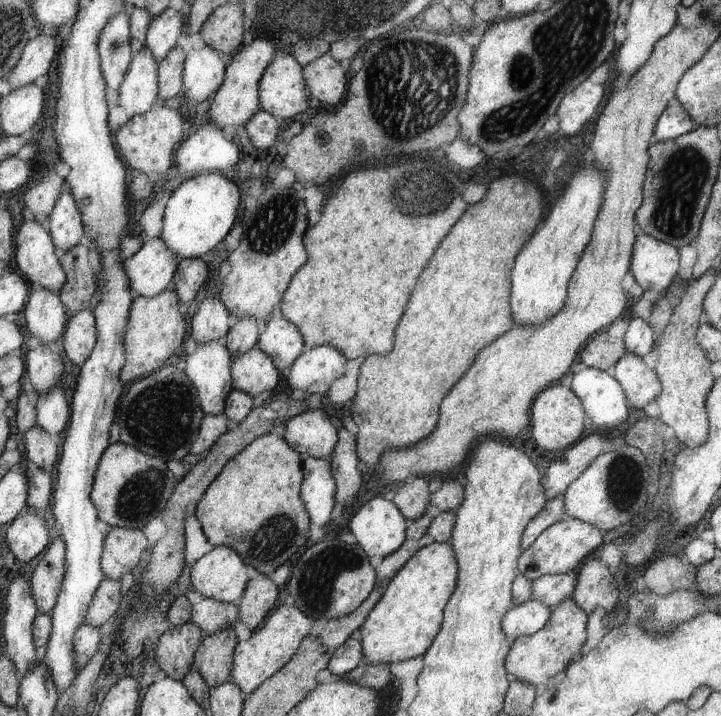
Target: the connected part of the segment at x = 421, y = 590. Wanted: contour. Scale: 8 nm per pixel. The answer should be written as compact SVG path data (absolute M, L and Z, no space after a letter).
M435 541L416 552L396 572L396 576L383 590L378 604L370 610L368 619L360 626L362 640L354 634L338 650L334 650L328 670L340 678L357 668L360 660L370 664L392 665L402 660L422 659L440 632L443 613L455 593L458 579L458 558L449 543Z

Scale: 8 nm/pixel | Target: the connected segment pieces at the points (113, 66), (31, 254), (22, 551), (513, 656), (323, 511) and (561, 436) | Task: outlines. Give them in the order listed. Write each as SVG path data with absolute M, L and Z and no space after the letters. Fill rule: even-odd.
M120 11L103 28L99 38L99 55L102 57L102 69L107 79L108 102L116 102L130 67L131 30L128 30L128 16Z
M22 219L16 229L16 262L33 285L58 295L67 282L66 273L54 251L55 246L46 225Z
M25 507L6 530L8 548L22 564L40 556L42 550L49 548L48 544L50 544L50 536L44 526L44 520L40 520L40 516L34 510L36 508Z
M565 599L563 603L552 608L550 620L535 634L520 636L516 641L511 642L511 651L507 656L507 672L522 682L534 684L550 684L550 678L554 674L564 673L568 668L572 656L586 642L586 612L572 599Z
M306 457L302 470L304 480L301 485L300 498L312 524L324 526L332 516L336 504L336 482L331 462L326 458Z
M562 384L548 386L539 396L536 396L535 403L531 407L532 428L527 434L534 436L534 442L545 450L556 451L562 448L571 448L580 441L586 427L586 410L583 402L576 396L574 390Z

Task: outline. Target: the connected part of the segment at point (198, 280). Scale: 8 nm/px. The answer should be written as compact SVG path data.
M186 258L179 262L174 283L170 288L180 296L185 304L190 304L208 278L208 266L201 258Z

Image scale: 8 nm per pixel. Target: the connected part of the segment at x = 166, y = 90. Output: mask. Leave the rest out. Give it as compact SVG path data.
M174 47L159 63L159 102L171 99L183 90L183 68L186 55L182 47Z

